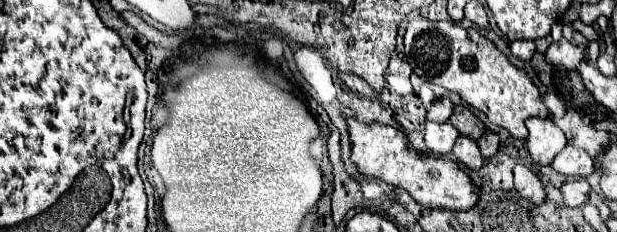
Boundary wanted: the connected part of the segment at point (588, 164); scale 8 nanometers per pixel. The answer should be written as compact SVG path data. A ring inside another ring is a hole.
M566 144L564 150L554 158L552 168L560 174L570 176L588 176L594 170L594 160L586 154L586 150L576 148L572 144Z

